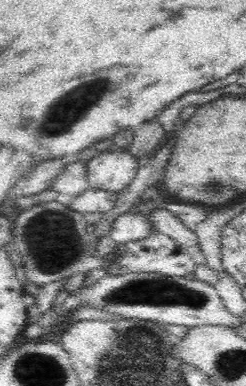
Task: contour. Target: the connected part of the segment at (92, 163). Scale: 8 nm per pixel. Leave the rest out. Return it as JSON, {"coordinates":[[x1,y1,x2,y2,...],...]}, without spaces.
{"coordinates":[[114,149,112,152,101,152,86,162,89,187,118,193,130,185,139,167,140,161,128,150]]}

